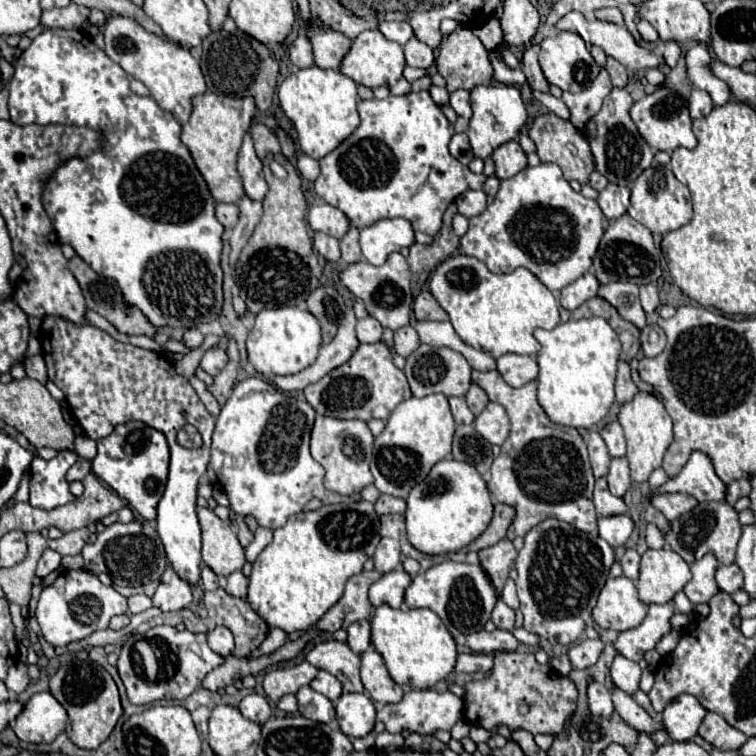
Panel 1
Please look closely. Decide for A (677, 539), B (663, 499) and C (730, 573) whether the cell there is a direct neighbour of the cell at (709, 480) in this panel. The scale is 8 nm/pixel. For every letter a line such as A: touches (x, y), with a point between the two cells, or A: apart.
A: touches (711, 500)
B: touches (680, 492)
C: apart

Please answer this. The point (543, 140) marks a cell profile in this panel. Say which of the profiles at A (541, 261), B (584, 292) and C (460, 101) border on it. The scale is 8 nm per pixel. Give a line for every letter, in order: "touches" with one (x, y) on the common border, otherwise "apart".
A: touches (559, 168)
B: apart
C: apart

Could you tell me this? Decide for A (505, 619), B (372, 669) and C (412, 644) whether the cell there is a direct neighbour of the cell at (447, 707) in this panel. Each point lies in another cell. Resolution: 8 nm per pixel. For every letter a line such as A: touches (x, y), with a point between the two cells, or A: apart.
A: apart
B: touches (396, 702)
C: touches (422, 688)

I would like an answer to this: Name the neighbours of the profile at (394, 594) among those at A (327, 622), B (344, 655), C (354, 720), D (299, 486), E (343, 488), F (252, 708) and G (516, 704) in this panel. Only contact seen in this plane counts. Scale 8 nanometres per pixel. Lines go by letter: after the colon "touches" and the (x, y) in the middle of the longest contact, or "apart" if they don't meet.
A: touches (368, 591)
B: apart
C: apart
D: apart
E: apart
F: apart
G: apart

